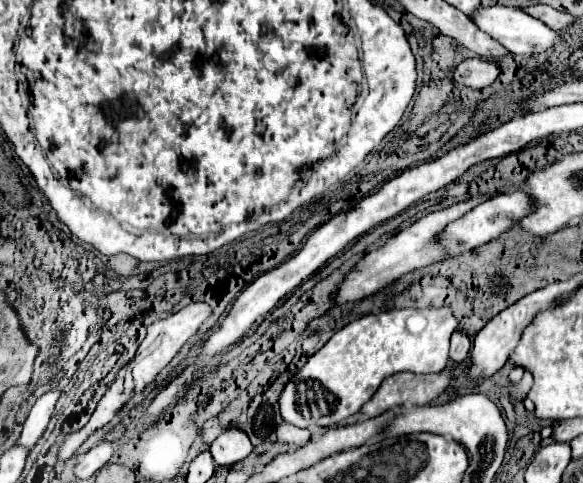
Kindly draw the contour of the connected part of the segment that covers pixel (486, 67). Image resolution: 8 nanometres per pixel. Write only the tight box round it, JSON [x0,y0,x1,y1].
[453,56,501,90]

